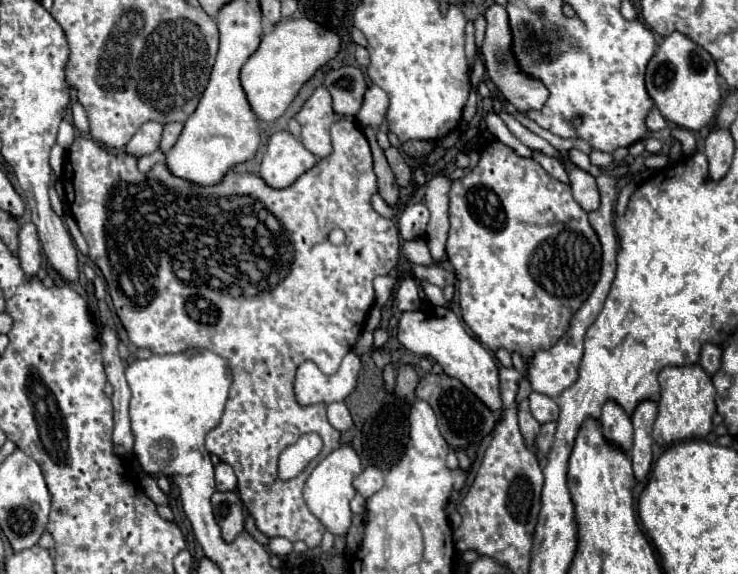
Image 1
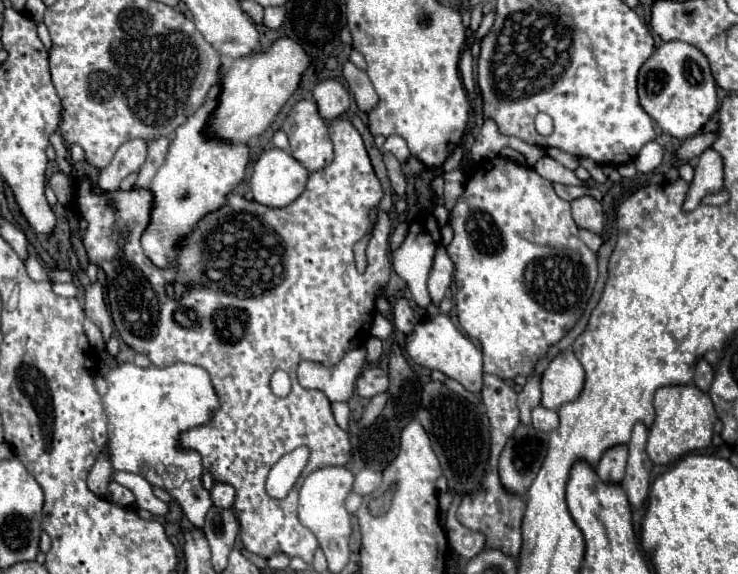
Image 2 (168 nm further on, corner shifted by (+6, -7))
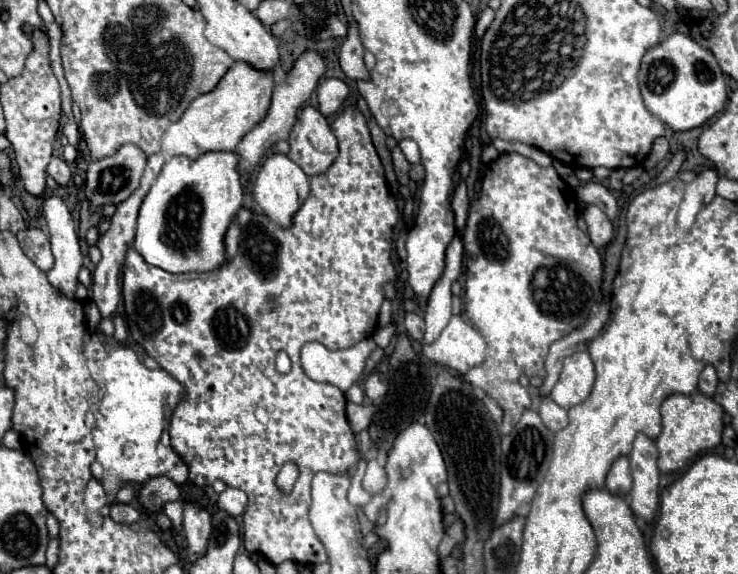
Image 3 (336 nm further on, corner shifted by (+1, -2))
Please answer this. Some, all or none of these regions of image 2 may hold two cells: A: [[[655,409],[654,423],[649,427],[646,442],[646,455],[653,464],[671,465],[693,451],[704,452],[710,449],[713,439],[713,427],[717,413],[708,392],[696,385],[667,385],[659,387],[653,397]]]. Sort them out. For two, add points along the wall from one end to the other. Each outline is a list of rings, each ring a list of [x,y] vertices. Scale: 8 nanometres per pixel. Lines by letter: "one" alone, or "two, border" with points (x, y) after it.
A: one

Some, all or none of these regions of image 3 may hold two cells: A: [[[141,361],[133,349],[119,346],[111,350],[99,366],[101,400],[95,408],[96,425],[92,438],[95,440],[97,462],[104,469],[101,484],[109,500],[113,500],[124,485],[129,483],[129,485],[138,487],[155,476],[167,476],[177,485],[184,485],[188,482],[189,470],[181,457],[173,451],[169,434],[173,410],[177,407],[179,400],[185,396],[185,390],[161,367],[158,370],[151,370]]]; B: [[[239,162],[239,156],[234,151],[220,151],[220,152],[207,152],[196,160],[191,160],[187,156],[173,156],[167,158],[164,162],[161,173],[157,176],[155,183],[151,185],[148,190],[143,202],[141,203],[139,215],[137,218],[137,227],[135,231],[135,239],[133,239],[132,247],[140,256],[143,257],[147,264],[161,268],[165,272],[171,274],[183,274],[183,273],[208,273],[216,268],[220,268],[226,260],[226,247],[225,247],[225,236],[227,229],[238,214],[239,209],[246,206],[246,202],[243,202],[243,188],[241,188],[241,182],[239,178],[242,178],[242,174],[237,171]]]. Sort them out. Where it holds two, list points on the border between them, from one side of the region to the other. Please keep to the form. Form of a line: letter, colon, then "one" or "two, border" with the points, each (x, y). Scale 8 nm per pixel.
A: one
B: one

